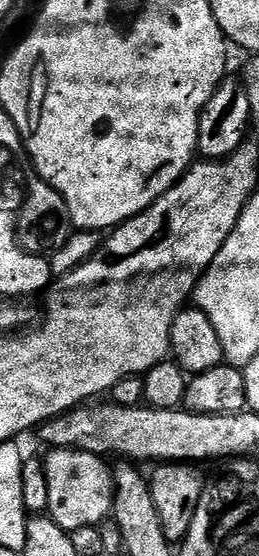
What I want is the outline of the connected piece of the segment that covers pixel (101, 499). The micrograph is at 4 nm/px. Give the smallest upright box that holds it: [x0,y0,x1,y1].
[44,448,114,533]

